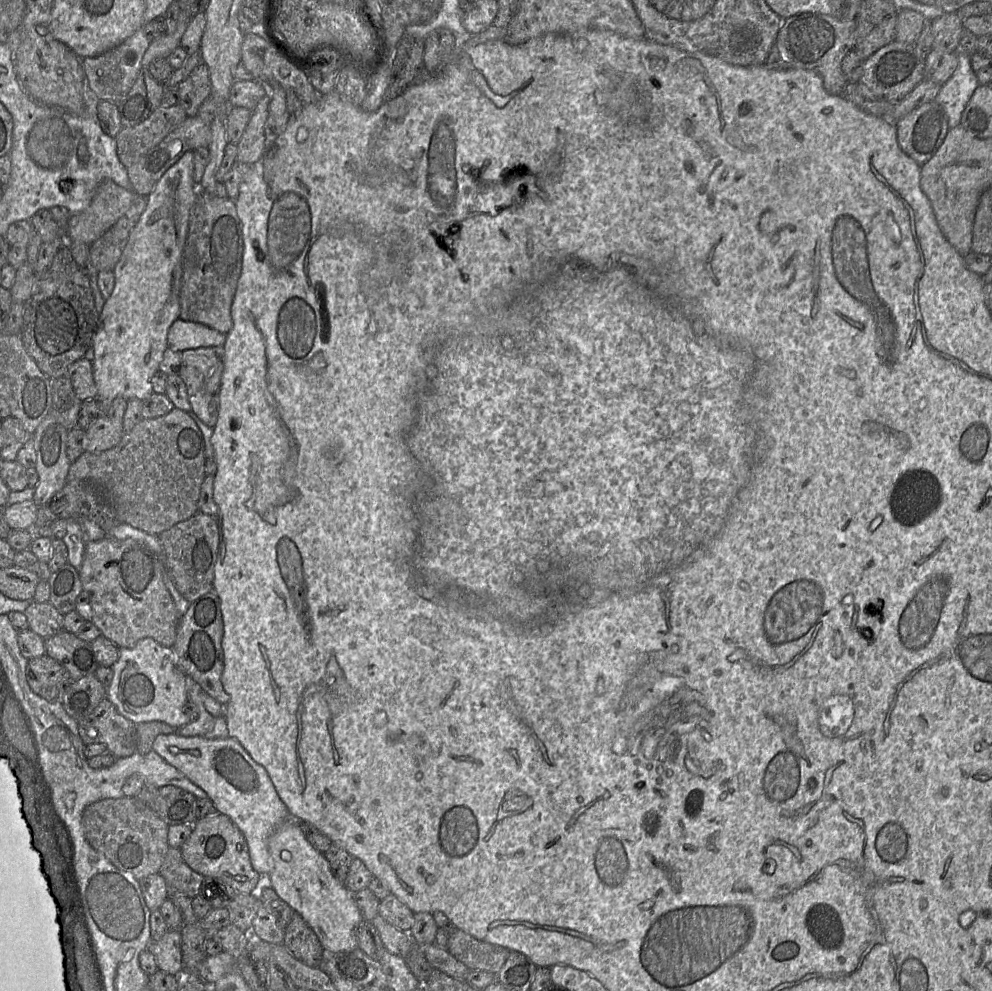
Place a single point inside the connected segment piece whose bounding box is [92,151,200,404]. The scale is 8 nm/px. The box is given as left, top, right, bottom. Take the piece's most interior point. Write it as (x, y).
(129, 345)

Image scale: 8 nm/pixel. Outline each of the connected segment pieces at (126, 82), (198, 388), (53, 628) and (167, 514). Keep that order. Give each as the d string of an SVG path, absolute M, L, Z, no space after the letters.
M164 16L145 23L131 37L120 45L96 56L82 59L85 76L93 92L99 100L119 103L134 85L140 70L142 59L150 43L166 34L166 22Z
M224 346L200 347L182 352L179 376L184 381L193 412L207 426L214 428L220 408L221 379L225 365Z
M31 601L24 611L29 629L40 635L49 638L64 630L64 616L49 601L39 603Z
M174 407L164 416L142 419L131 431L124 433L115 447L99 453L84 452L71 464L67 483L99 485L114 507L120 523L127 523L151 535L159 535L199 511L198 501L206 477L205 465L205 439L202 432L189 413Z

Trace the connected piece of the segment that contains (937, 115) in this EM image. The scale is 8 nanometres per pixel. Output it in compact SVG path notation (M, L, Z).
M934 100L895 122L902 151L920 166L930 160L950 129L947 116Z

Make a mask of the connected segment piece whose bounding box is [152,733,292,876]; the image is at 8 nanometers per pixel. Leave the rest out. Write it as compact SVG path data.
M176 733L161 734L155 738L152 749L203 789L218 813L233 821L246 839L253 869L261 876L268 876L273 868L269 838L283 823L291 821L292 816L278 796L265 768L256 763L241 744L231 737L207 739L184 737Z

